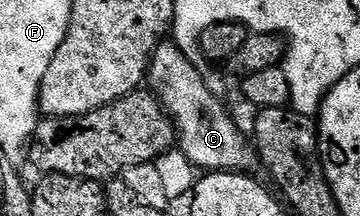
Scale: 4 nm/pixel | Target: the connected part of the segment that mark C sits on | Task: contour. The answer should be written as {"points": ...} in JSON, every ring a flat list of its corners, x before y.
{"points":[[161,42,148,63,147,83,157,100,167,110,172,122,176,126,178,137,178,148,186,158,193,164,196,170,207,170,208,172,243,172,245,174,257,167,258,157,253,141,247,135,239,132,238,126,232,120,231,111,212,93,210,85,204,81,204,76,192,65,193,57,183,52,174,42]]}

